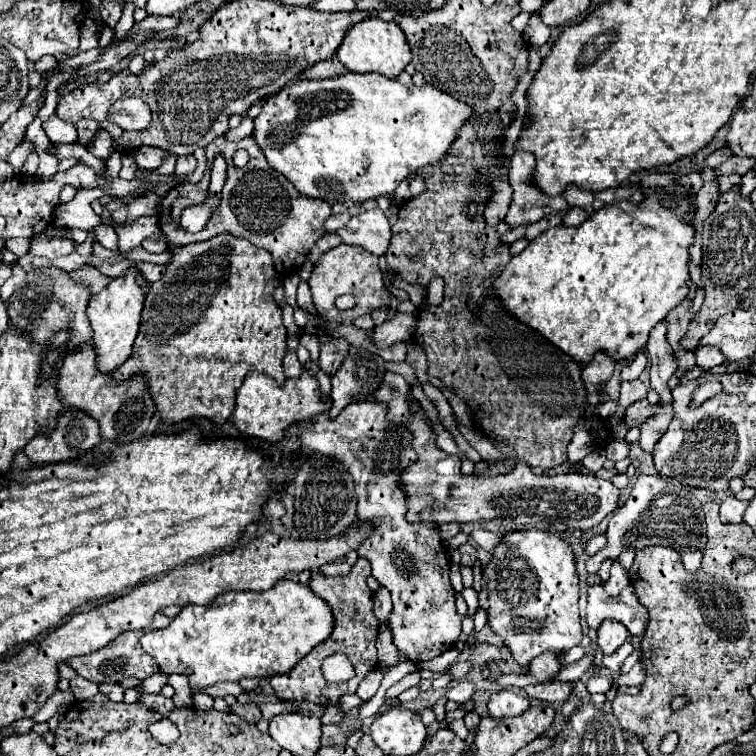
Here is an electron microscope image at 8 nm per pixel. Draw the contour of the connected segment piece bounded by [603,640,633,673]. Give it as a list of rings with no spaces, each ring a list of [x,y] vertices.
[[[627,640],[613,655],[607,655],[607,657],[603,657],[603,665],[609,669],[609,671],[613,671],[613,673],[617,673],[619,669],[621,669],[621,665],[623,665],[623,661],[627,659],[627,657],[633,652],[633,646],[629,640]]]

